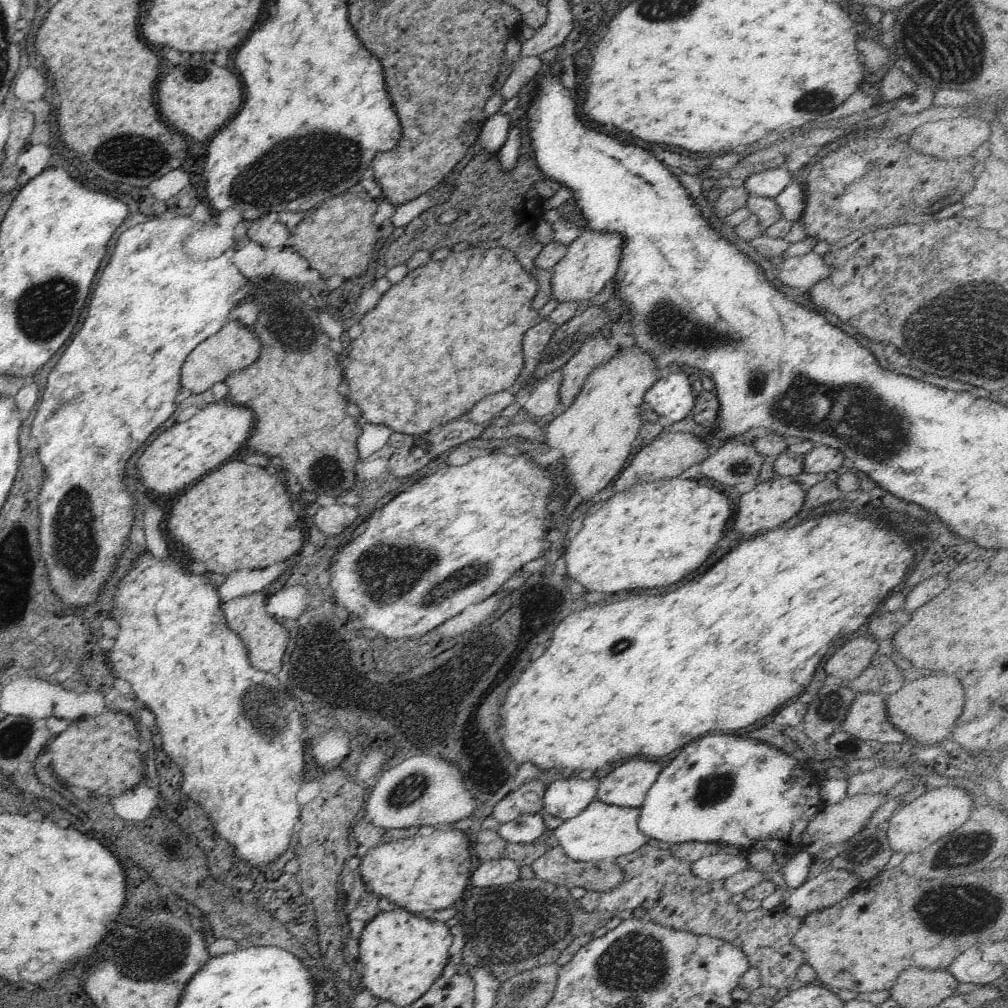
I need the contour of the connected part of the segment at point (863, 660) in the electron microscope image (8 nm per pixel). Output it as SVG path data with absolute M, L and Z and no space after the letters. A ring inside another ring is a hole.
M856 636L838 648L826 662L826 674L842 679L842 683L852 682L860 676L872 662L878 644L868 636Z

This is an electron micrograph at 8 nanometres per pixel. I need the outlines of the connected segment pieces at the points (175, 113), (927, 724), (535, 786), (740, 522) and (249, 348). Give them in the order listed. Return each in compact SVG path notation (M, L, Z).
M192 54L190 58L198 58L198 64L184 62L176 70L164 74L156 84L156 98L160 106L162 118L172 124L178 132L194 140L212 140L230 116L236 114L242 98L242 86L238 78L212 62L210 54Z
M956 674L926 676L915 681L908 681L898 692L886 697L888 720L904 734L920 738L922 742L936 744L944 738L950 739L956 727L956 720L963 712L965 688Z
M533 780L511 791L494 806L492 813L494 820L502 824L524 814L541 812L546 791L541 780Z
M779 476L775 479L758 483L757 486L738 500L738 508L732 517L730 528L750 538L750 536L764 533L766 530L778 528L780 524L790 520L792 516L801 512L806 502L806 491L792 476Z
M239 320L230 321L220 332L210 336L202 344L198 344L188 354L188 358L180 370L180 386L188 392L200 394L218 382L225 382L232 372L240 372L240 370L252 366L260 358L262 346L256 330L252 330L250 326L241 325Z

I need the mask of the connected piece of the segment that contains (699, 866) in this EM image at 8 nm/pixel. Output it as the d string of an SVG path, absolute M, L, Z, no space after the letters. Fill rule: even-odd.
M711 854L692 864L692 874L709 882L725 880L746 866L744 856L738 854Z

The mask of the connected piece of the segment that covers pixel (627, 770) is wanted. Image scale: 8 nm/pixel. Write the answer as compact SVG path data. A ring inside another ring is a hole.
M632 758L600 781L596 799L612 806L639 807L646 792L656 782L660 766L656 762Z

